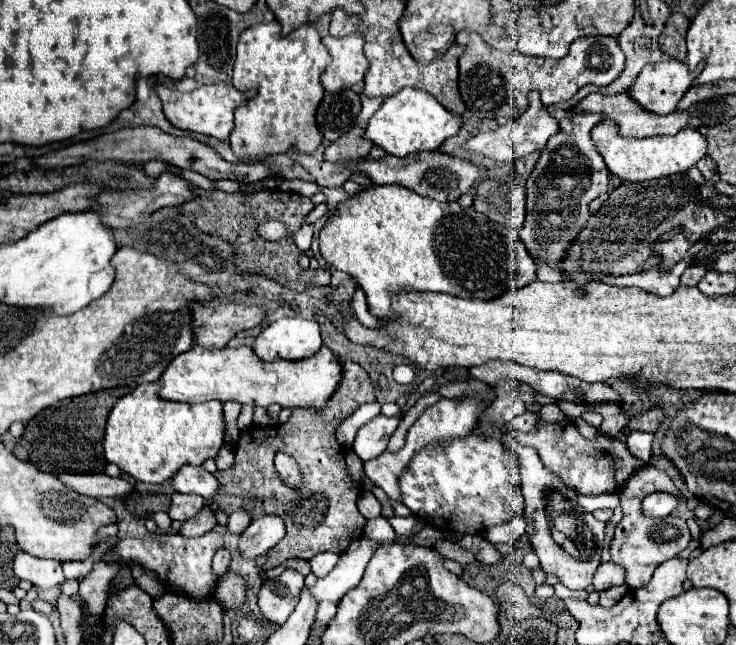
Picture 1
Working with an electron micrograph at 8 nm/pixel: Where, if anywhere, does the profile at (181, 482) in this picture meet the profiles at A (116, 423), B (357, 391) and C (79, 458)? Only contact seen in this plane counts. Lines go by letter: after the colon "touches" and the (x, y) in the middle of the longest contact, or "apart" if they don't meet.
A: touches (182, 466)
B: touches (218, 488)
C: apart

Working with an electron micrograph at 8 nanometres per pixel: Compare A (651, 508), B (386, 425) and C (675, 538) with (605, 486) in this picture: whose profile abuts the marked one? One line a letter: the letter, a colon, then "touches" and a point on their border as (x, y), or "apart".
A: apart
B: apart
C: touches (629, 478)

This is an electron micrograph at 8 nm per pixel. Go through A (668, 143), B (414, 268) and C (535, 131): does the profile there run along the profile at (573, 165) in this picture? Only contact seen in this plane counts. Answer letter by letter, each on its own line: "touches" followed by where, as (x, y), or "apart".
A: touches (596, 147)
B: touches (526, 248)
C: touches (550, 137)

